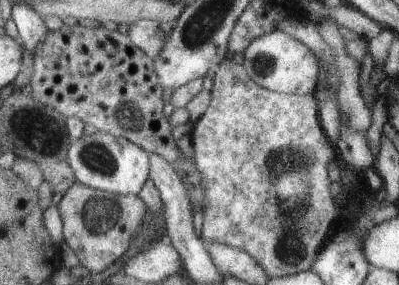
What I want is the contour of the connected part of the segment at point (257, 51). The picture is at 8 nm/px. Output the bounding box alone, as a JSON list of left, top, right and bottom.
[244,31,320,94]

